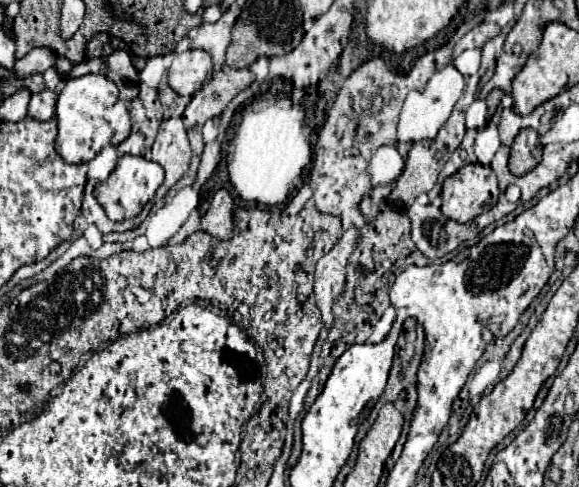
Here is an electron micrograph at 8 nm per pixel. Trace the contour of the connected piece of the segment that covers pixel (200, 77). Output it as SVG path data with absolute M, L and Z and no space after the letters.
M186 50L172 56L168 68L168 86L182 96L192 96L210 78L212 62L210 54L202 50Z

